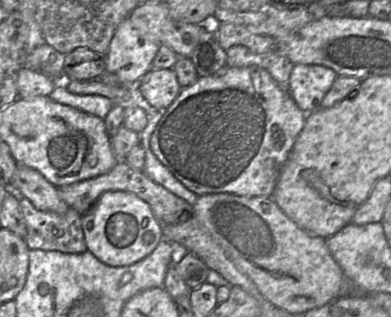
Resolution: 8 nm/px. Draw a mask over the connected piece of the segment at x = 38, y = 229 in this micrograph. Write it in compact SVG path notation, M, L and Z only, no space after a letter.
M19 197L27 229L25 241L30 250L55 250L63 253L87 251L82 229L82 214L73 208L59 214L35 208L25 197Z

